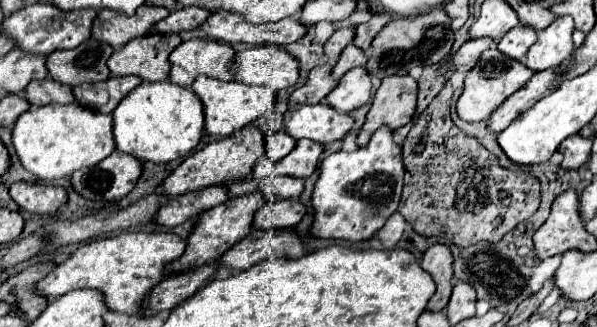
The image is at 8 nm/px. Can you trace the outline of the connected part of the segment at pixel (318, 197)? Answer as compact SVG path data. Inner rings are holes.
M379 128L367 146L353 152L335 152L319 166L319 180L313 188L313 224L309 234L313 238L333 238L363 242L371 240L399 208L403 192L403 158L401 148L393 142L389 128Z

